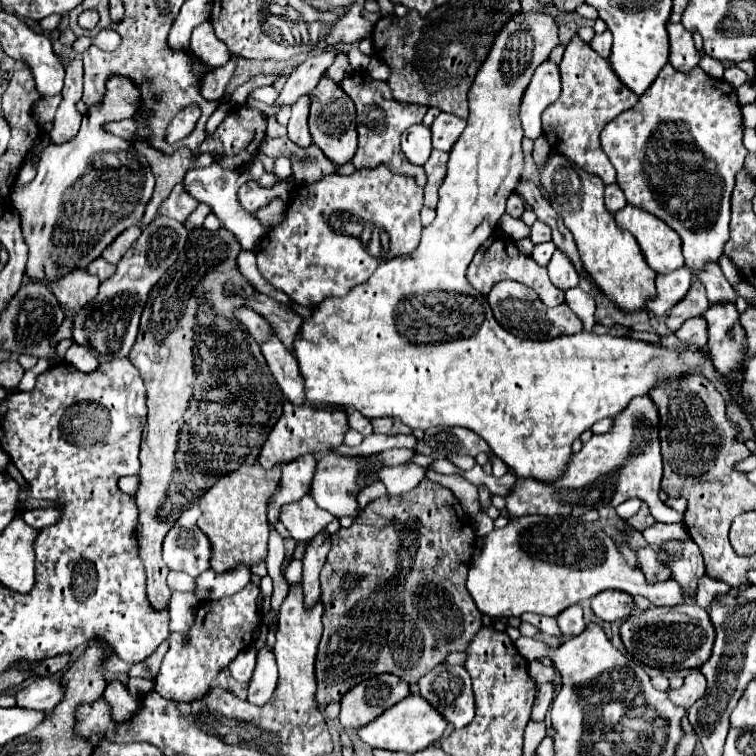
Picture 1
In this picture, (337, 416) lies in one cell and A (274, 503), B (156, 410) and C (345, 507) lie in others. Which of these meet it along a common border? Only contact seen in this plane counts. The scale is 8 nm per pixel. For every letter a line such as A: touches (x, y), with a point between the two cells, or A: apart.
A: touches (299, 456)
B: touches (271, 430)
C: touches (325, 452)

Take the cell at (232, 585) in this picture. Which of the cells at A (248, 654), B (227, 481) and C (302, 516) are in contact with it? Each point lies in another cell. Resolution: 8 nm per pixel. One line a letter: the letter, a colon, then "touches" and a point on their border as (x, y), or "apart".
A: apart
B: touches (229, 569)
C: apart

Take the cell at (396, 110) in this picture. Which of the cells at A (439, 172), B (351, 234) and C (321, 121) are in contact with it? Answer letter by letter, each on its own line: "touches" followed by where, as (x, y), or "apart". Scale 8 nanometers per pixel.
A: touches (426, 176)
B: touches (392, 172)
C: touches (355, 117)

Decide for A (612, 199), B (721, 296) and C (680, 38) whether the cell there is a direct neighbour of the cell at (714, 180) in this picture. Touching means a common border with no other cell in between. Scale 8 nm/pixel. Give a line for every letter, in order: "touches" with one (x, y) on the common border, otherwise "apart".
A: touches (622, 191)
B: touches (705, 264)
C: touches (681, 70)

